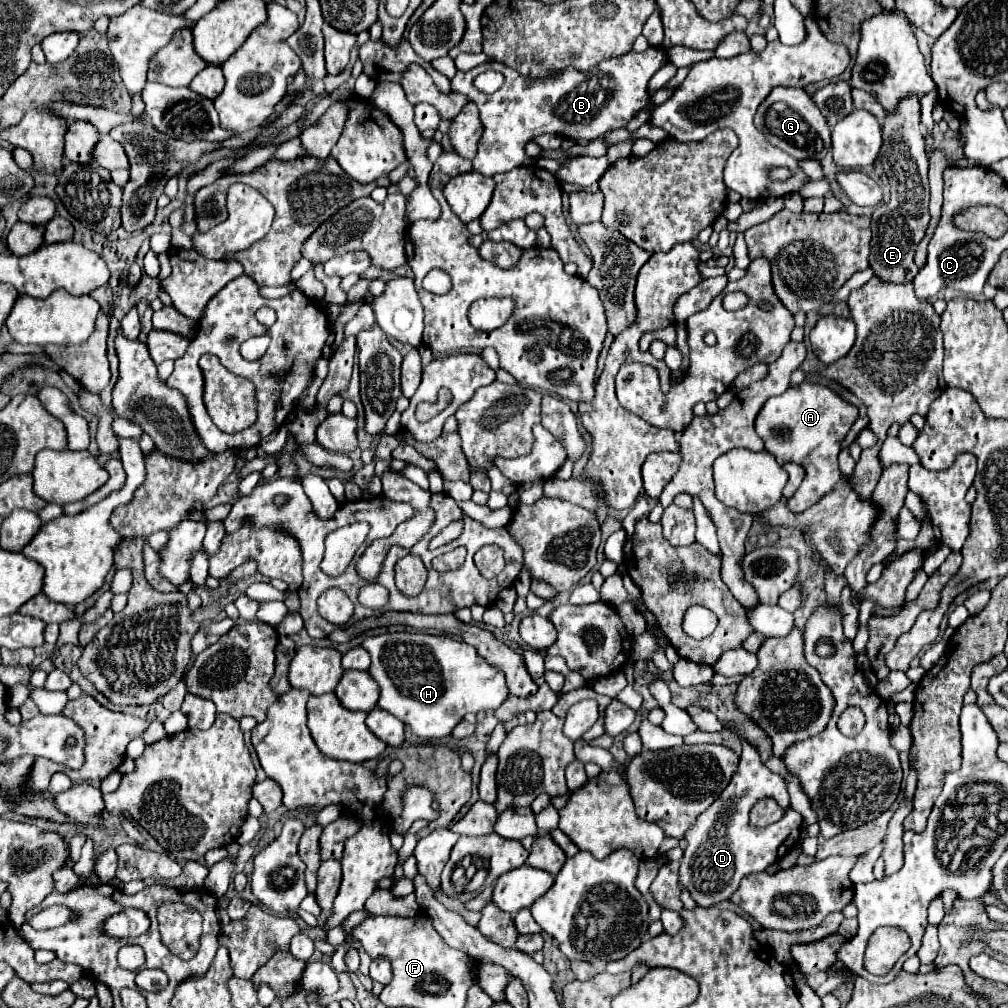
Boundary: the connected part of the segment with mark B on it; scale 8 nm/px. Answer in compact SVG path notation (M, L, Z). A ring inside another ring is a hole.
M649 48L645 52L629 52L621 58L613 58L607 62L597 64L593 70L589 72L577 72L573 68L565 68L561 72L561 76L557 78L547 78L541 82L531 84L529 88L525 86L525 80L511 70L509 66L501 64L501 62L485 62L479 64L477 68L469 70L469 72L457 72L453 76L453 92L457 94L465 94L471 102L475 102L479 106L481 112L481 124L483 124L483 136L479 140L479 152L475 156L475 164L473 170L485 176L495 176L495 174L505 174L517 166L531 166L533 160L525 154L525 144L531 142L533 138L541 136L541 134L557 134L557 136L567 136L567 138L597 138L603 132L611 130L611 128L623 128L627 126L627 122L649 104L649 94L647 94L647 82L649 78L667 62L667 54L663 48ZM485 70L497 70L505 76L505 84L501 90L497 90L495 94L481 94L475 86L473 80L479 72Z

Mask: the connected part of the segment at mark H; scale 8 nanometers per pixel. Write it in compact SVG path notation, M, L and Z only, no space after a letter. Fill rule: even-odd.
M419 632L381 634L363 640L371 654L369 674L381 688L379 708L409 724L419 738L445 738L465 714L497 710L507 698L505 674L489 666L477 650L451 636L431 636Z

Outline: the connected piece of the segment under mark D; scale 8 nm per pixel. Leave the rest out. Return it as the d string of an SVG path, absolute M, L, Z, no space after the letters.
M743 742L743 754L737 772L721 796L697 816L697 822L685 832L685 854L681 858L679 882L691 892L699 906L715 906L733 896L745 874L763 872L769 864L783 858L799 842L803 818L799 812L787 808L787 814L767 826L751 828L747 824L747 814L759 798L775 798L779 806L789 806L787 784L779 774L773 774L761 760L753 746Z

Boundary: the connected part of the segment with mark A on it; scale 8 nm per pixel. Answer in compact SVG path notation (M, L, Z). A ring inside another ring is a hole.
M809 380L801 382L799 386L789 386L781 396L769 398L759 410L755 420L755 432L765 442L765 450L771 452L777 462L795 462L805 468L803 484L787 502L789 510L803 512L809 506L817 504L821 496L833 492L835 484L841 480L841 470L837 462L841 442L845 440L857 418L857 406L845 402L831 388Z

